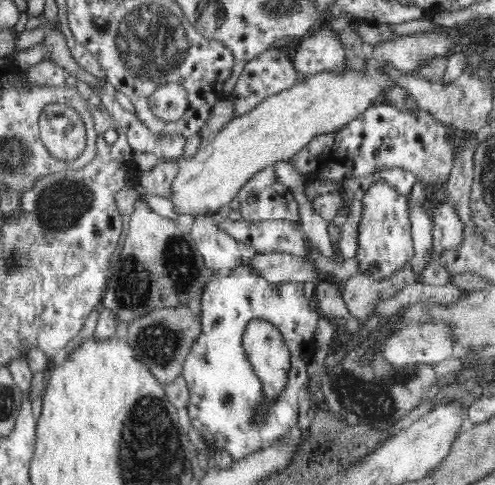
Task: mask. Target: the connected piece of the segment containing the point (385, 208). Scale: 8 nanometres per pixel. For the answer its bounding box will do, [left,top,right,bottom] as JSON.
[356,180,414,281]

